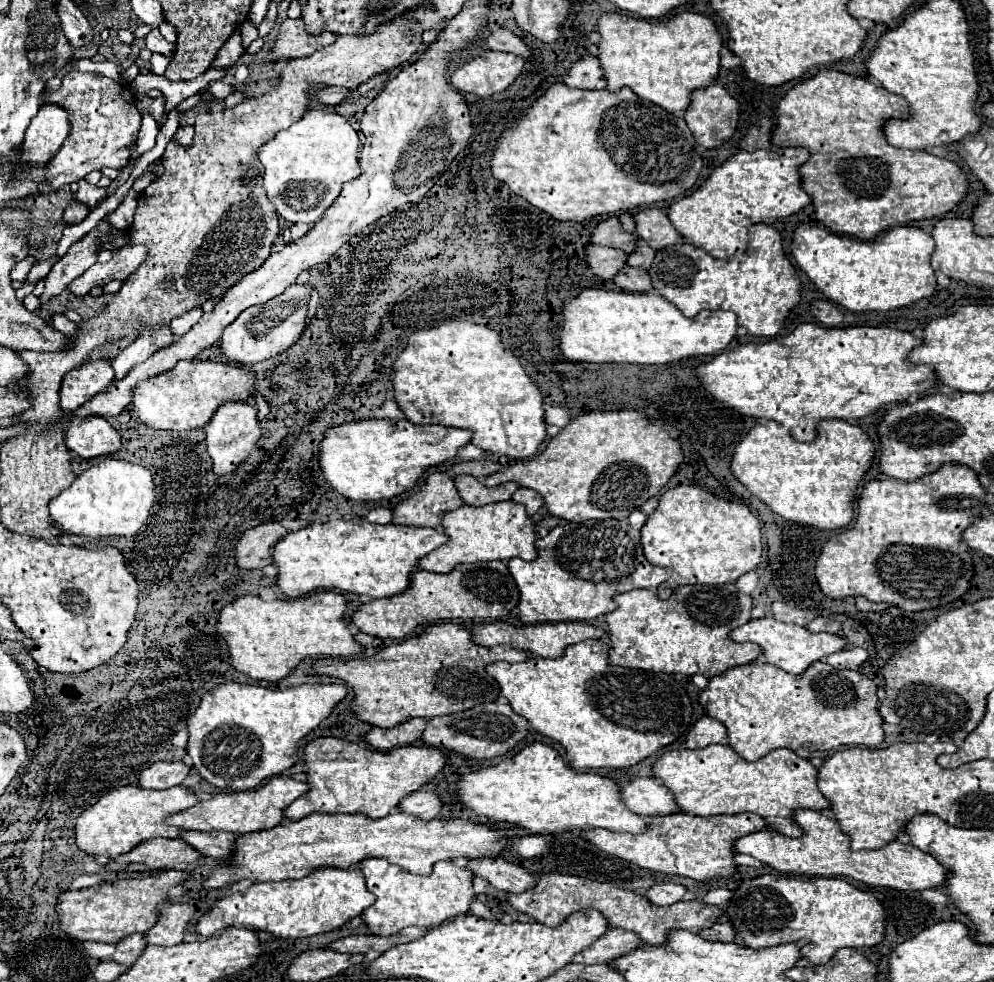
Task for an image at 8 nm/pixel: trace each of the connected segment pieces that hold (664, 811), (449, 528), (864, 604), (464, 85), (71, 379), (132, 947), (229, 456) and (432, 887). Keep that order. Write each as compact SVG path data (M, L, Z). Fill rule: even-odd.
M634 778L630 782L620 782L622 800L626 806L640 816L668 816L682 812L676 806L674 794L656 778Z
M496 502L488 506L462 506L454 512L448 512L442 518L442 526L450 536L448 544L432 550L420 560L420 568L426 572L440 572L446 574L454 570L458 564L472 564L472 562L488 562L488 560L534 560L538 558L536 550L536 530L532 518L526 514L524 506L516 502Z
M858 596L856 598L856 608L862 610L862 612L882 612L882 610L888 608L888 604L876 604L876 602L870 602L870 600Z
M486 50L452 74L452 86L478 98L490 98L492 94L504 92L522 74L524 66L526 60L520 56Z
M96 360L86 362L84 366L70 370L62 380L60 388L60 408L64 412L74 412L86 400L108 388L114 380L114 370L110 362Z
M132 934L116 944L116 952L112 958L114 958L114 962L132 966L132 962L136 962L142 956L142 950L146 950L146 946L148 946L148 942L142 934Z
M226 402L224 406L220 406L216 410L216 414L208 422L208 426L204 426L208 454L212 458L214 474L224 476L224 474L234 472L254 452L254 448L260 440L260 424L258 424L256 414L258 414L258 410L254 406L248 406L244 402Z
M368 858L360 864L360 870L366 876L368 890L376 896L376 902L362 914L370 932L376 936L392 936L406 926L434 928L446 920L466 914L474 900L474 872L454 860L438 862L430 876L410 874L400 866L386 862L384 858Z

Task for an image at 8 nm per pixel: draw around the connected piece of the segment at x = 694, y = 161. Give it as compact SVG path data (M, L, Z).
M566 84L550 86L526 116L510 122L492 156L492 174L506 182L514 194L526 198L552 218L568 222L642 210L656 202L684 196L694 190L702 166L704 160L684 116L642 100L630 88L622 88L616 94L608 90L578 90Z

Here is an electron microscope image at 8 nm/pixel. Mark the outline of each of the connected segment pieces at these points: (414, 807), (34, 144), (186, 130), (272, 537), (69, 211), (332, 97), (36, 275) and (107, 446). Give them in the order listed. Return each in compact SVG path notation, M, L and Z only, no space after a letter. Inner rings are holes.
M418 790L418 792L406 796L406 798L400 802L400 810L402 810L402 812L420 816L420 818L424 818L424 820L436 818L436 816L440 814L442 806L444 806L442 798L440 798L436 792L430 792L430 790Z
M40 106L38 114L30 122L24 140L24 152L20 154L20 166L46 166L48 160L60 150L70 134L68 114L60 106Z
M185 125L181 126L176 134L174 135L174 140L179 144L188 147L193 142L194 137L194 126L192 125Z
M268 522L268 524L270 528L260 524L242 534L236 546L238 568L252 570L272 564L272 548L284 534L288 534L288 530L280 522Z
M70 204L64 212L64 218L66 218L66 224L80 224L84 218L88 216L88 208L84 204Z
M324 86L318 94L316 94L316 98L322 102L322 104L326 104L326 106L338 106L338 104L342 104L342 102L346 102L348 100L348 90L346 88L334 88L334 86Z
M40 262L38 266L34 266L32 270L30 270L30 274L28 274L28 282L38 282L38 280L42 280L46 274L50 272L50 262Z
M74 418L66 432L66 446L78 456L90 460L118 452L122 440L106 418L86 418L80 422Z

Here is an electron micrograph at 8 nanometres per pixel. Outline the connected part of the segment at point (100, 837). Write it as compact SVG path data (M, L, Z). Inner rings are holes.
M122 786L110 790L102 796L92 808L84 810L76 820L76 844L86 854L100 854L108 858L118 858L138 844L162 836L162 838L178 838L180 830L166 824L170 814L182 812L188 806L194 806L198 796L194 796L184 786L174 786L168 790L142 790L138 786Z

